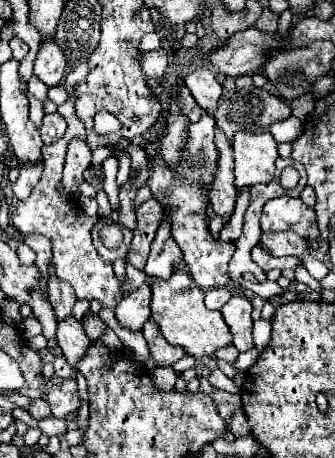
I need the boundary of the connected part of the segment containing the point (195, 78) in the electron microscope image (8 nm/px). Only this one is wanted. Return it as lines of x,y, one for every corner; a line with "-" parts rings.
195,70
189,76
185,76
185,86
189,88
191,96
203,110
217,108
217,102
221,98
221,84
211,70

